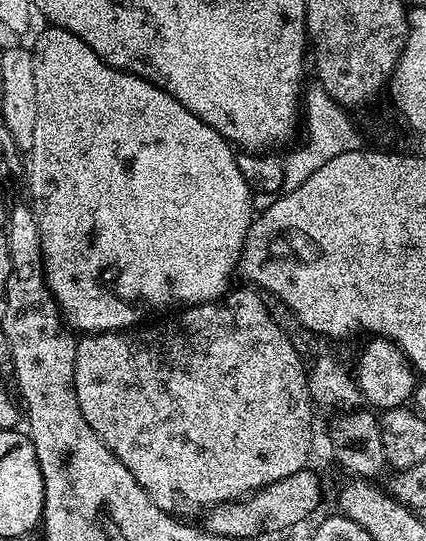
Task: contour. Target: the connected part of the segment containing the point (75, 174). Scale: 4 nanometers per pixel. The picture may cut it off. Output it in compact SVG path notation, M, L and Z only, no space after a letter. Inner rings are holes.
M53 25L47 28L47 31L39 33L38 40L32 46L32 73L36 80L36 134L32 137L32 149L28 153L30 164L26 167L26 179L30 182L29 198L40 225L46 284L50 286L62 318L78 333L121 331L133 328L139 321L149 320L146 318L157 311L196 307L200 303L213 303L215 299L221 299L231 290L230 278L239 270L242 246L256 214L255 208L250 208L252 192L244 181L244 173L240 173L235 148L223 135L216 133L212 125L200 121L196 113L184 109L184 105L180 105L180 101L176 101L176 97L164 89L129 75L127 71L110 67L80 37Z

